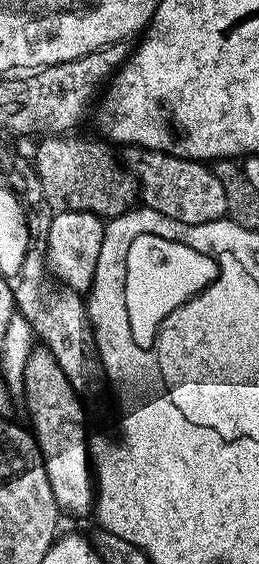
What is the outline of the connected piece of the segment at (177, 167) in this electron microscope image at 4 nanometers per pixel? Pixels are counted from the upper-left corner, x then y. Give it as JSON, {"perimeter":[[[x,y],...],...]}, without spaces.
{"perimeter":[[[129,147],[123,163],[136,177],[138,196],[143,207],[153,208],[166,218],[174,218],[187,224],[201,224],[223,220],[228,215],[226,194],[222,191],[222,182],[213,174],[207,163],[199,160],[187,160],[171,156],[169,152],[155,152],[149,148]]]}

